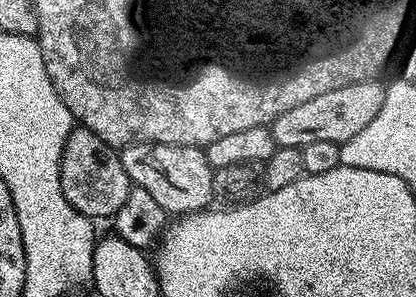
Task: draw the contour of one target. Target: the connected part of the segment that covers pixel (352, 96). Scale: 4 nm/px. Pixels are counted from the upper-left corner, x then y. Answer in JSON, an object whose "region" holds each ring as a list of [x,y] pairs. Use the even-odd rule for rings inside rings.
{"region":[[[368,79],[362,83],[343,85],[339,89],[331,89],[331,93],[319,93],[319,97],[311,97],[311,101],[303,101],[303,105],[295,105],[295,109],[287,109],[287,113],[279,113],[271,125],[271,130],[278,147],[306,147],[311,141],[335,141],[343,144],[351,141],[355,133],[359,133],[383,109],[385,87],[380,82]]]}

